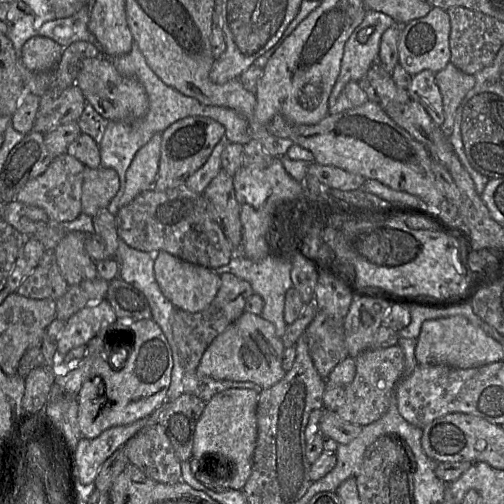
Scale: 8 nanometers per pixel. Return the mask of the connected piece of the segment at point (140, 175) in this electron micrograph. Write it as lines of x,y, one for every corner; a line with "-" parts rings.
162,133
154,134
135,155
126,172
126,187
120,199
120,208
153,187
159,169
161,140

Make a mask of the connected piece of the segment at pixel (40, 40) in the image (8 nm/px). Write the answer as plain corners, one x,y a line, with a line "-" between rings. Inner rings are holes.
44,36
28,39
22,49
20,62
32,72
52,70
60,61
63,47

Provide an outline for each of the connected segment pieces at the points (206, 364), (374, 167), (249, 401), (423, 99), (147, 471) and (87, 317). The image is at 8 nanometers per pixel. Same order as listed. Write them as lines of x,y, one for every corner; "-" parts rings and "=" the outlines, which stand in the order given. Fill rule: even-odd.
249,312
231,323
205,350
195,372
199,377
235,382
253,382
262,389
278,383
286,374
282,368
282,356
285,347
276,334
275,326
=
368,100
360,107
329,114
314,125
296,124
277,114
267,124
267,130
309,150
318,164
338,167
414,195
429,209
437,210
445,200
431,170
432,157
428,150
396,124
377,102
=
236,388
219,392
206,402
196,424
192,457
203,458
206,462
213,459
217,463
218,469
212,470
210,474
214,475
212,478
218,480
218,485
228,490
242,490
251,475
257,440
258,394
253,389
-
217,457
228,461
230,464
228,471
225,471
223,463
=
426,69
412,76
407,93
423,106
435,124
439,127
443,124
443,99
435,81
435,73
=
160,424
143,427
124,445
131,465
148,478
165,484
181,480
181,466
=
106,299
83,308
66,321
64,330
56,341
58,353
66,355
73,348
87,346
102,329
117,320
114,309

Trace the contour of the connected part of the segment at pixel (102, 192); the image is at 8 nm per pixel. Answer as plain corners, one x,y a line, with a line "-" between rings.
86,167
82,184
82,213
94,217
101,209
108,208
119,187
119,175
114,169

